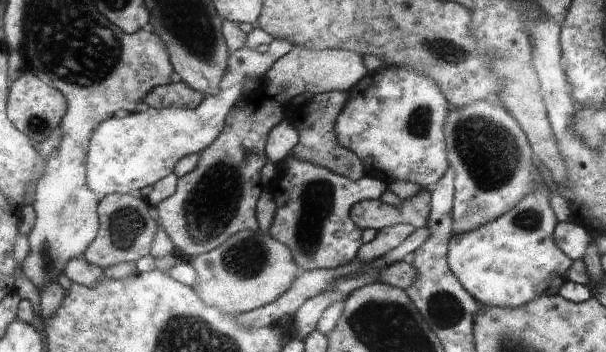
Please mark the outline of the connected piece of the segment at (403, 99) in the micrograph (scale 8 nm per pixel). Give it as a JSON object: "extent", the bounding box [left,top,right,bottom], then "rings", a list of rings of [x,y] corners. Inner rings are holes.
{"extent":[336,70,448,186],"rings":[[[386,70],[380,76],[362,82],[362,86],[350,91],[350,106],[345,106],[336,122],[336,133],[343,147],[353,151],[365,163],[365,170],[372,178],[382,182],[411,182],[418,186],[436,185],[448,172],[448,145],[442,132],[444,118],[448,114],[448,102],[438,90],[438,86],[412,70]]]}

